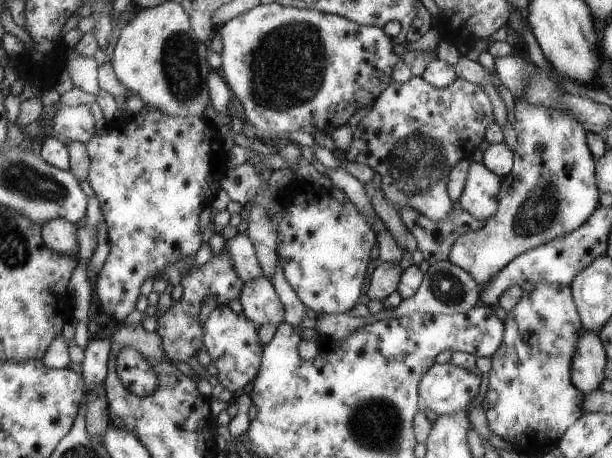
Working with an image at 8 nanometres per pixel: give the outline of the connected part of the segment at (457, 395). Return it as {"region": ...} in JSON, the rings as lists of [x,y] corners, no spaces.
{"region":[[[451,361],[431,364],[421,377],[418,399],[422,407],[436,415],[468,411],[470,401],[477,395],[480,378],[465,368],[456,367]]]}

